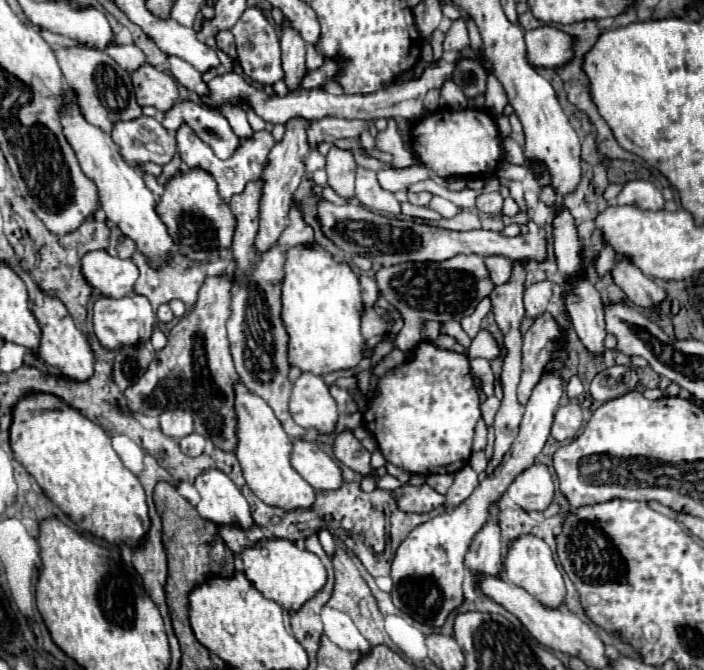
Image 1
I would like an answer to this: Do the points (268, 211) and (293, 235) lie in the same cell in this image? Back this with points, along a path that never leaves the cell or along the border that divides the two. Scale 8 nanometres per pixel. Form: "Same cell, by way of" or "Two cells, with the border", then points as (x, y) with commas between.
Two cells, with the border (269, 250), (279, 240), (283, 231), (290, 225), (291, 205), (295, 203)

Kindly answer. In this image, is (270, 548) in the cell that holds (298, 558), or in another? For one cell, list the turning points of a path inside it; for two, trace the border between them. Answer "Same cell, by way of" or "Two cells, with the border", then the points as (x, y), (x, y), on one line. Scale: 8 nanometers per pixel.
Same cell, by way of (285, 548)

